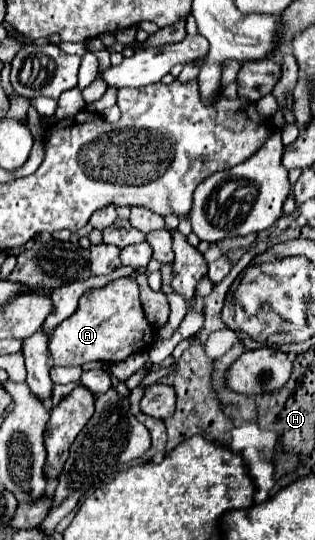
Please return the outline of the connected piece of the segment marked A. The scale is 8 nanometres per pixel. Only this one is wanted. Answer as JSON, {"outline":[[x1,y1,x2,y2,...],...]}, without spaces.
{"outline":[[130,277,110,281,100,289,88,289,80,297,74,315,64,319,50,335,48,349,56,367,84,365,88,361,118,363,126,357,148,351,156,341,156,329,148,323,138,297,138,283]]}

